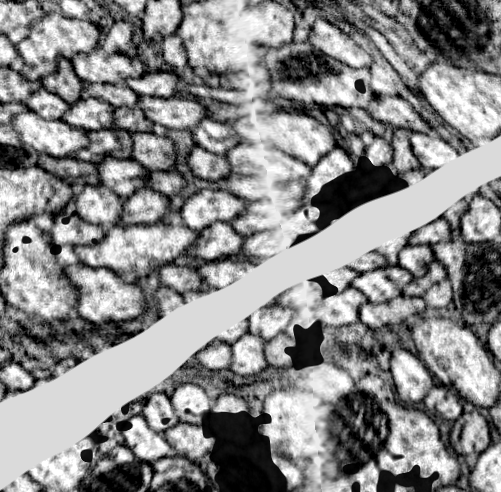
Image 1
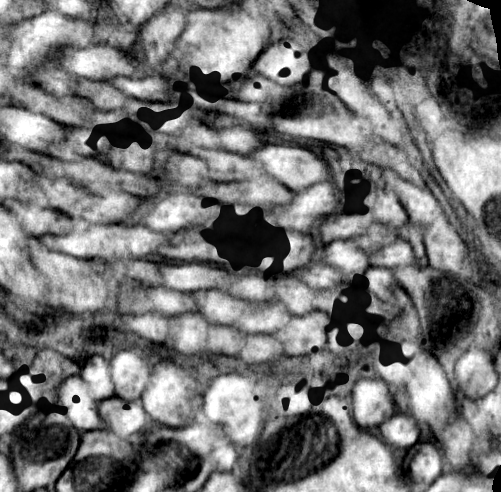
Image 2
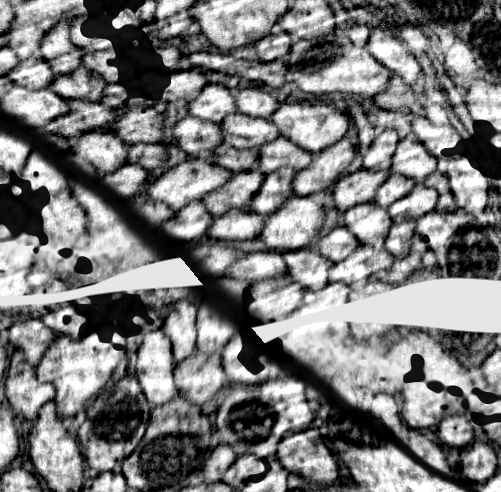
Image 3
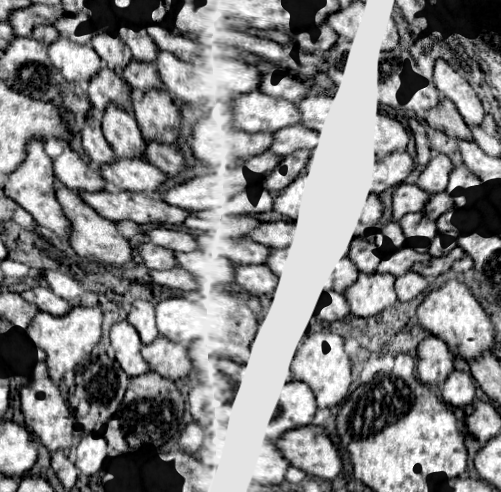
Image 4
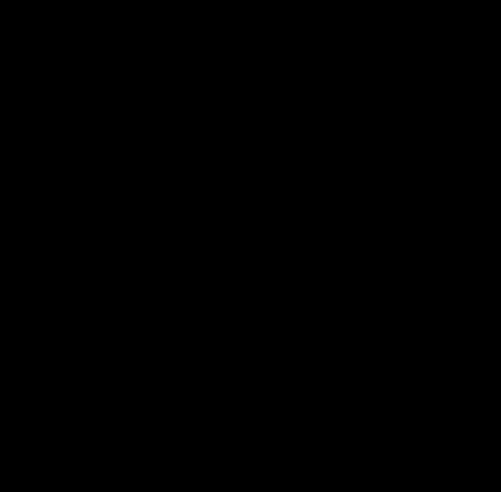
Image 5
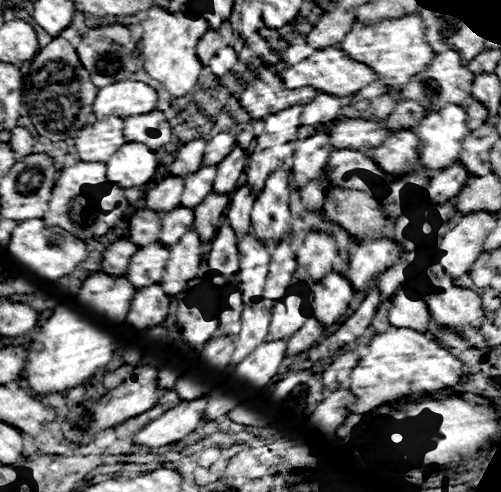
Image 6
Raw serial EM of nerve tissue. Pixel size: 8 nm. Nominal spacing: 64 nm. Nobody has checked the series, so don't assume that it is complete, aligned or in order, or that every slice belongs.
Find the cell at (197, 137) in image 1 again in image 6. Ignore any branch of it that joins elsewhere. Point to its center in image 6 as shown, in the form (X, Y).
(331, 297)

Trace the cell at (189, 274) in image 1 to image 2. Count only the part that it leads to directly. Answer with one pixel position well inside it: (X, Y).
(143, 271)

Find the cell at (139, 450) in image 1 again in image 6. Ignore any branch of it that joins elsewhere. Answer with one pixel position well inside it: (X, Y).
(124, 98)

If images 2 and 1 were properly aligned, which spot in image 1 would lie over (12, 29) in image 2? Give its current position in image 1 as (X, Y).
(9, 37)

